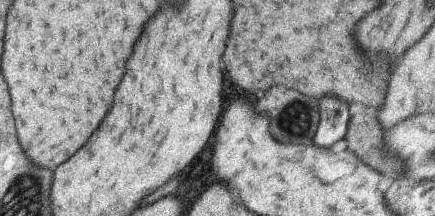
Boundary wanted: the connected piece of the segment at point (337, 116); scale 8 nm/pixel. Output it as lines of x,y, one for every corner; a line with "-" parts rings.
326,96
326,98
320,98
318,112
320,112
320,122
317,124
311,144
320,148
330,148
346,134
348,110
346,110
346,104
342,104
340,100

